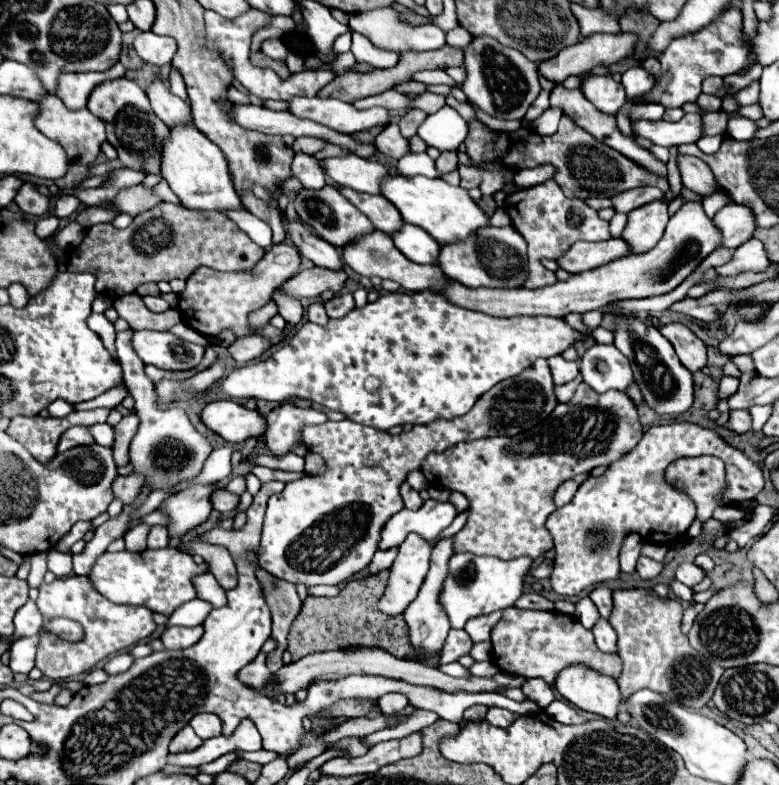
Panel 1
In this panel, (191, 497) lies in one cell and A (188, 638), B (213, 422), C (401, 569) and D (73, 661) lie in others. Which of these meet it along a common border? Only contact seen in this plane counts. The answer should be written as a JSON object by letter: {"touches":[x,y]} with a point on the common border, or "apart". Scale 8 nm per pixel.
{"A":"apart","B":"apart","C":"apart","D":"apart"}

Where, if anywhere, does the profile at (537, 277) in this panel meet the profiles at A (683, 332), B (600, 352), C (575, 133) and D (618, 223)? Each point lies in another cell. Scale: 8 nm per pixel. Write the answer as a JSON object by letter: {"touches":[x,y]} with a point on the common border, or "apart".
{"A":"apart","B":"apart","C":{"touches":[563,191]},"D":{"touches":[609,230]}}

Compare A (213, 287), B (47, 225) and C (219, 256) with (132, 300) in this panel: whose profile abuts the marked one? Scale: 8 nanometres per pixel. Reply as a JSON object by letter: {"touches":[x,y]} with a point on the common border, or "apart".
{"A":{"touches":[179,314]},"B":"apart","C":{"touches":[124,294]}}

